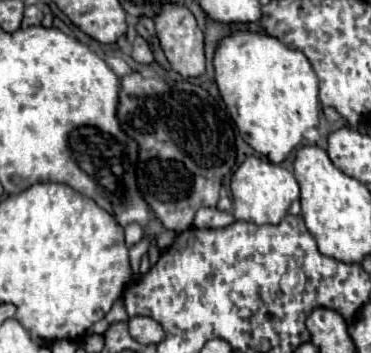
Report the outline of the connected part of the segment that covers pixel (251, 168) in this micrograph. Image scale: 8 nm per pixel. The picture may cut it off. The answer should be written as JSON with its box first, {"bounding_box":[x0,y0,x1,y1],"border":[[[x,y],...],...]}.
{"bounding_box":[231,156,299,226],"border":[[[249,156],[233,174],[231,192],[233,192],[235,220],[245,220],[265,226],[265,224],[279,224],[287,216],[291,202],[299,198],[299,184],[295,176],[283,166],[271,164],[267,158]]]}

